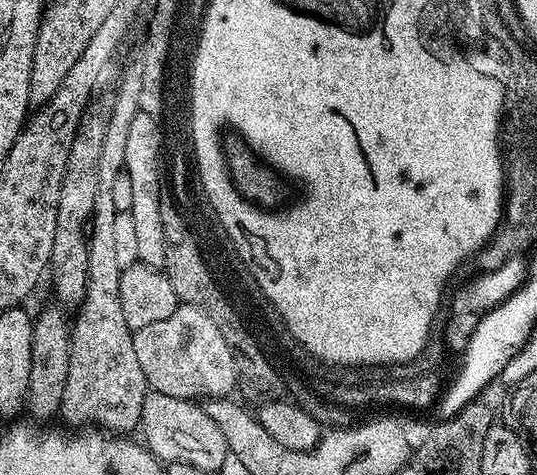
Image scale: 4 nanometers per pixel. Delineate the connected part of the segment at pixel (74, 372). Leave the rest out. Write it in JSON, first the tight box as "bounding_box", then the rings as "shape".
{"bounding_box":[60,119,148,436],"shape":[[[107,119],[104,144],[100,148],[100,164],[98,175],[100,176],[100,189],[96,192],[96,204],[92,225],[88,230],[88,272],[86,273],[86,299],[77,307],[78,319],[73,319],[70,332],[70,359],[68,360],[68,380],[64,384],[64,400],[60,418],[67,422],[70,428],[98,427],[122,436],[127,432],[139,429],[142,420],[144,400],[148,393],[148,387],[144,380],[144,372],[136,361],[136,348],[134,347],[134,331],[128,328],[128,320],[124,320],[124,308],[120,304],[120,276],[122,269],[116,264],[114,255],[114,221],[119,214],[112,204],[112,184],[115,183],[118,174],[124,170],[124,148],[128,144],[128,136],[121,130],[119,123],[114,119]]]}

